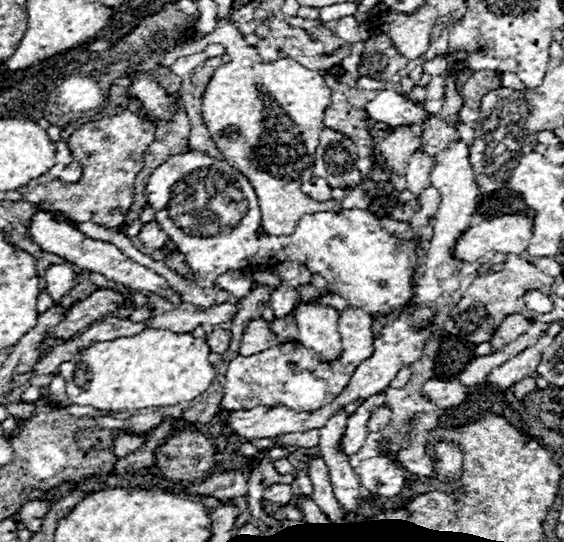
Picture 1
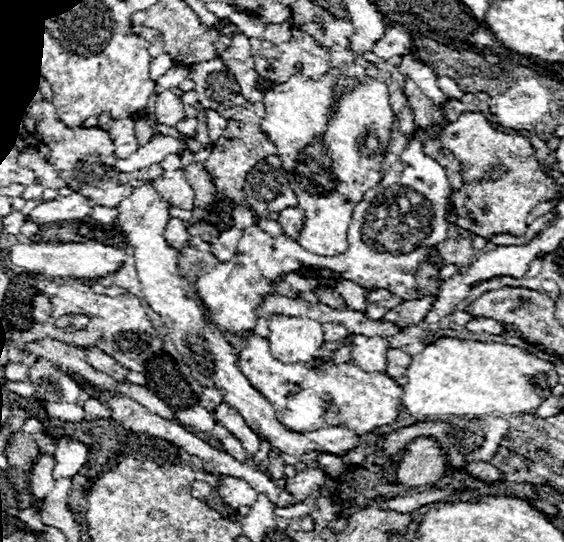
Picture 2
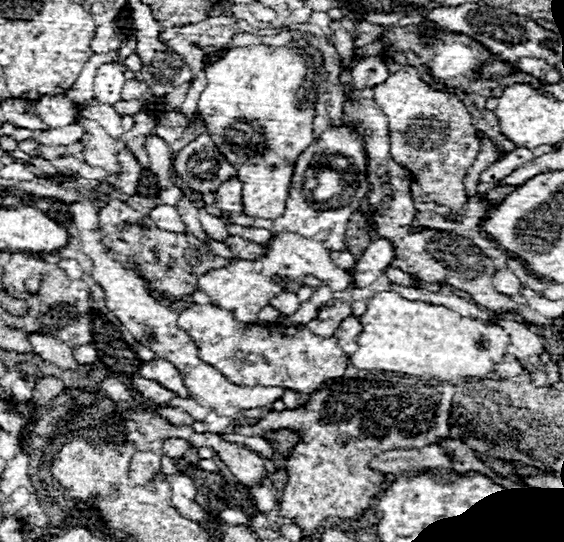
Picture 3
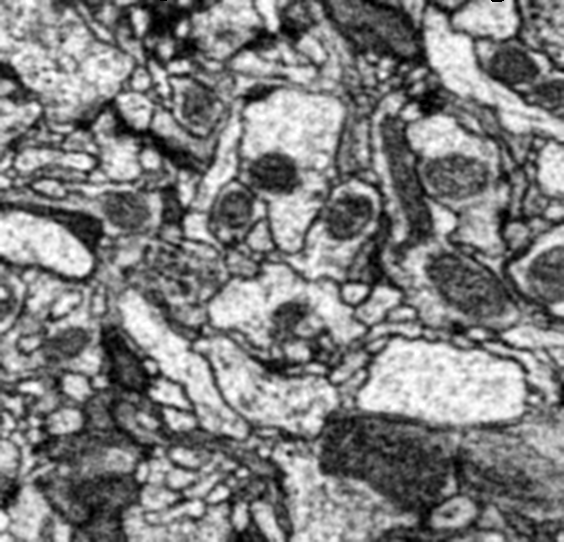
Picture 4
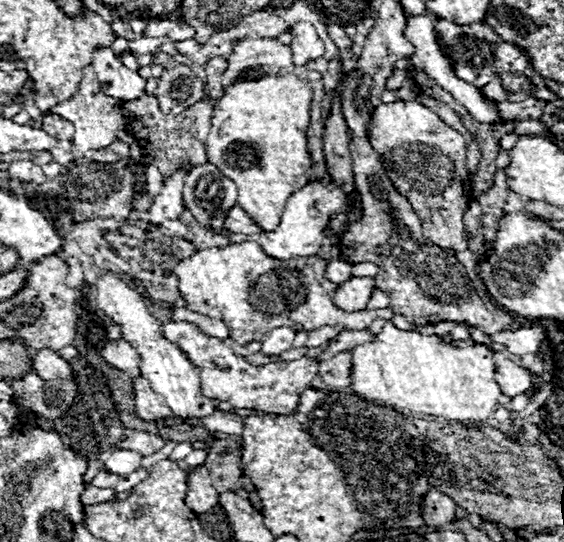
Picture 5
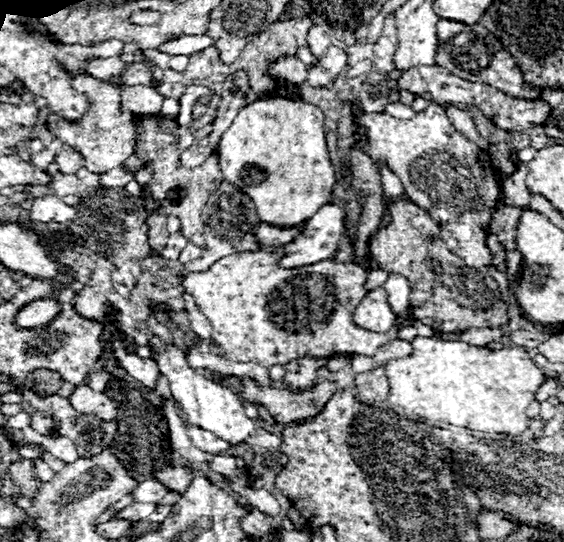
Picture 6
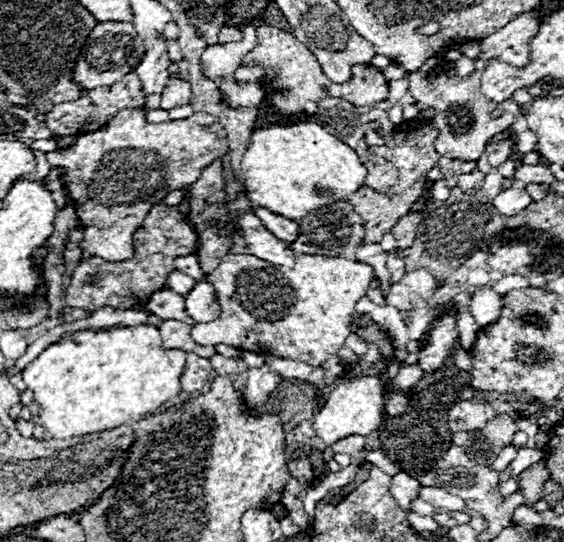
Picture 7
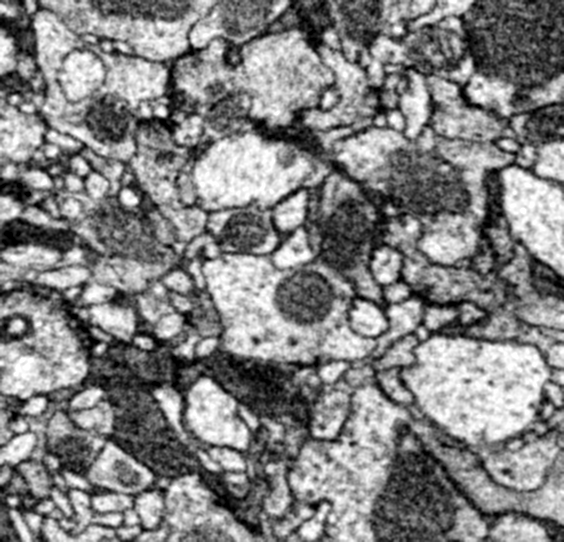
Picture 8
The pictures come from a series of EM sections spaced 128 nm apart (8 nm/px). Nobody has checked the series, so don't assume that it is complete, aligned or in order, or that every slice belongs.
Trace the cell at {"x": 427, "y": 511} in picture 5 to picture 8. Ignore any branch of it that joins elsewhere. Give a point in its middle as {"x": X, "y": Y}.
{"x": 515, "y": 529}

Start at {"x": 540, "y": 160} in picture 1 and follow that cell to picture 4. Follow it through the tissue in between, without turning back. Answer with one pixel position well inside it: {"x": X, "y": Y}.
{"x": 47, "y": 187}

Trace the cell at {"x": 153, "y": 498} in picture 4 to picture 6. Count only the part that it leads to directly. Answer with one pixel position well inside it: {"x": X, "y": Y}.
{"x": 136, "y": 512}

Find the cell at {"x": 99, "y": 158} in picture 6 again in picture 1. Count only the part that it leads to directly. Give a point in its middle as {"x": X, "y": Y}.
{"x": 417, "y": 176}

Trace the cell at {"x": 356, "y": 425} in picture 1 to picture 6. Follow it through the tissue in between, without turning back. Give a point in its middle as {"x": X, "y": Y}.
{"x": 145, "y": 371}

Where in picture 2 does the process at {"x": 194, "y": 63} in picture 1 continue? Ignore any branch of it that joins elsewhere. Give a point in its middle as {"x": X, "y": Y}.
{"x": 420, "y": 73}

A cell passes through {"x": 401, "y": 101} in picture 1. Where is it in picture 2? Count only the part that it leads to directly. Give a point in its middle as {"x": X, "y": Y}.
{"x": 162, "y": 146}

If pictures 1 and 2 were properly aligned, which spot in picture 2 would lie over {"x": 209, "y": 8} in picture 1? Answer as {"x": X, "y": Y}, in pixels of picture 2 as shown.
{"x": 386, "y": 23}

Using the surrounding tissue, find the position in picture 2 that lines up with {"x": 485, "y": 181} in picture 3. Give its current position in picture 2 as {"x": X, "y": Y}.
{"x": 546, "y": 222}

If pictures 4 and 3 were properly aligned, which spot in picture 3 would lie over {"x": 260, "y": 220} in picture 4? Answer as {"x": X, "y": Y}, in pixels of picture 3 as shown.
{"x": 231, "y": 183}

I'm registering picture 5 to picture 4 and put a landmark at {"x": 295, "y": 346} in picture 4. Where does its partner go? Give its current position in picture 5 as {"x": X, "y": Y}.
{"x": 276, "y": 329}

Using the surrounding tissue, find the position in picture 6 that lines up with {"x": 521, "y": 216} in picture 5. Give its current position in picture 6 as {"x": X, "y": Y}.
{"x": 549, "y": 229}

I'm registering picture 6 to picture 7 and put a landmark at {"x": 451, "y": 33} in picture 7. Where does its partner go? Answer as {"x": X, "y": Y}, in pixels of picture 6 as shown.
{"x": 113, "y": 29}

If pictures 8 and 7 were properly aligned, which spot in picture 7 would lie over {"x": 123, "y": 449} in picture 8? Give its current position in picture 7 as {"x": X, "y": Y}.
{"x": 439, "y": 451}

